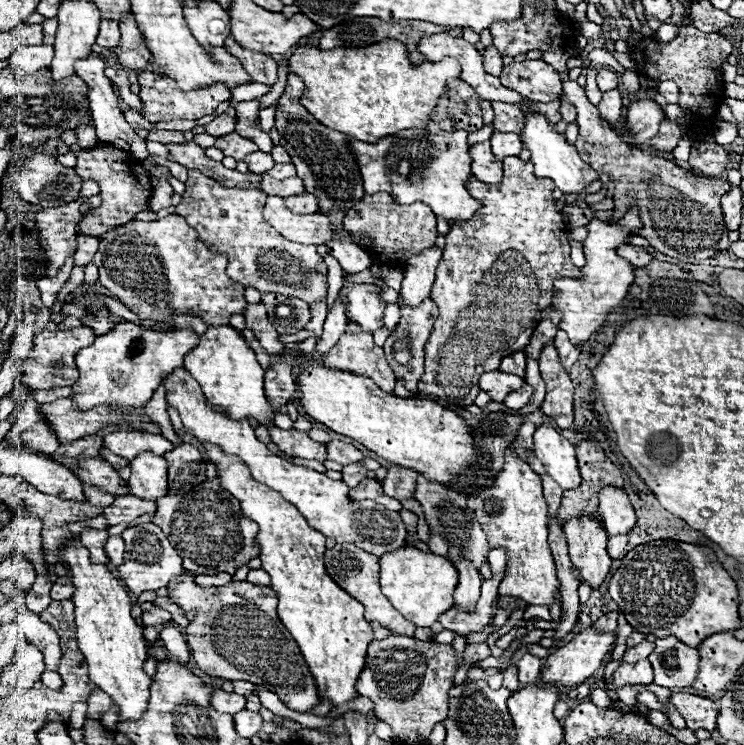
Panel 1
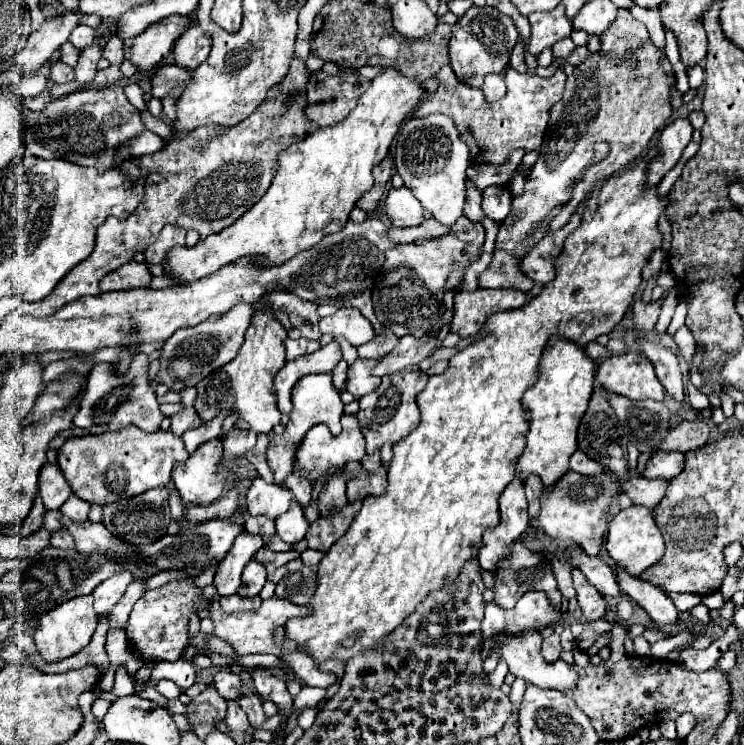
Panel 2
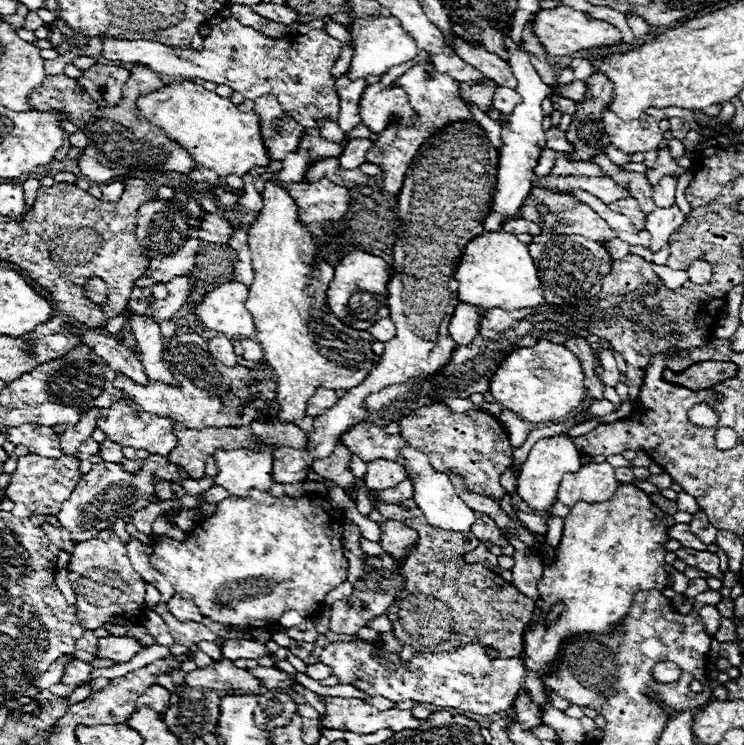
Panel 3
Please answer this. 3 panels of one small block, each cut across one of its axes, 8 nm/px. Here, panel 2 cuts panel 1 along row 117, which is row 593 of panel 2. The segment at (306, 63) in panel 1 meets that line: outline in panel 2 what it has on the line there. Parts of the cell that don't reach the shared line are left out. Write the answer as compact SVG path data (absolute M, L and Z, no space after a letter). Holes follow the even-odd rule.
M652 148L646 160L620 176L608 178L604 186L592 192L582 214L582 226L566 238L564 250L556 260L556 278L548 282L530 304L490 316L486 324L490 334L458 352L448 362L446 372L430 376L426 388L418 394L422 420L416 430L394 444L386 494L366 498L344 538L324 554L318 564L316 592L310 600L312 614L292 618L286 624L288 640L294 640L298 650L308 654L316 666L326 660L346 664L352 656L366 650L380 652L384 638L400 626L430 592L444 588L468 560L478 556L482 534L488 528L496 528L500 520L500 492L508 486L508 480L514 478L516 460L526 444L528 418L524 416L522 396L538 380L538 362L548 338L558 334L586 346L600 334L608 334L622 322L632 304L648 256L660 248L658 218L668 206L668 198L660 198L656 188L644 190L644 170L654 152ZM352 634L360 634L360 638L348 648L344 640Z

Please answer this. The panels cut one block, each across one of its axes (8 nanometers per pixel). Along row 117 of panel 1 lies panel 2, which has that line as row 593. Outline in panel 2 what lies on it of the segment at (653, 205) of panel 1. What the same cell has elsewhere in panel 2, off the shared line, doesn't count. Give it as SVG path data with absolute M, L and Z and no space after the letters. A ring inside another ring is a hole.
M578 568L572 570L572 580L574 580L574 588L578 594L578 604L580 604L582 614L588 620L600 620L606 614L604 598L598 594L598 590L586 580L586 576Z

